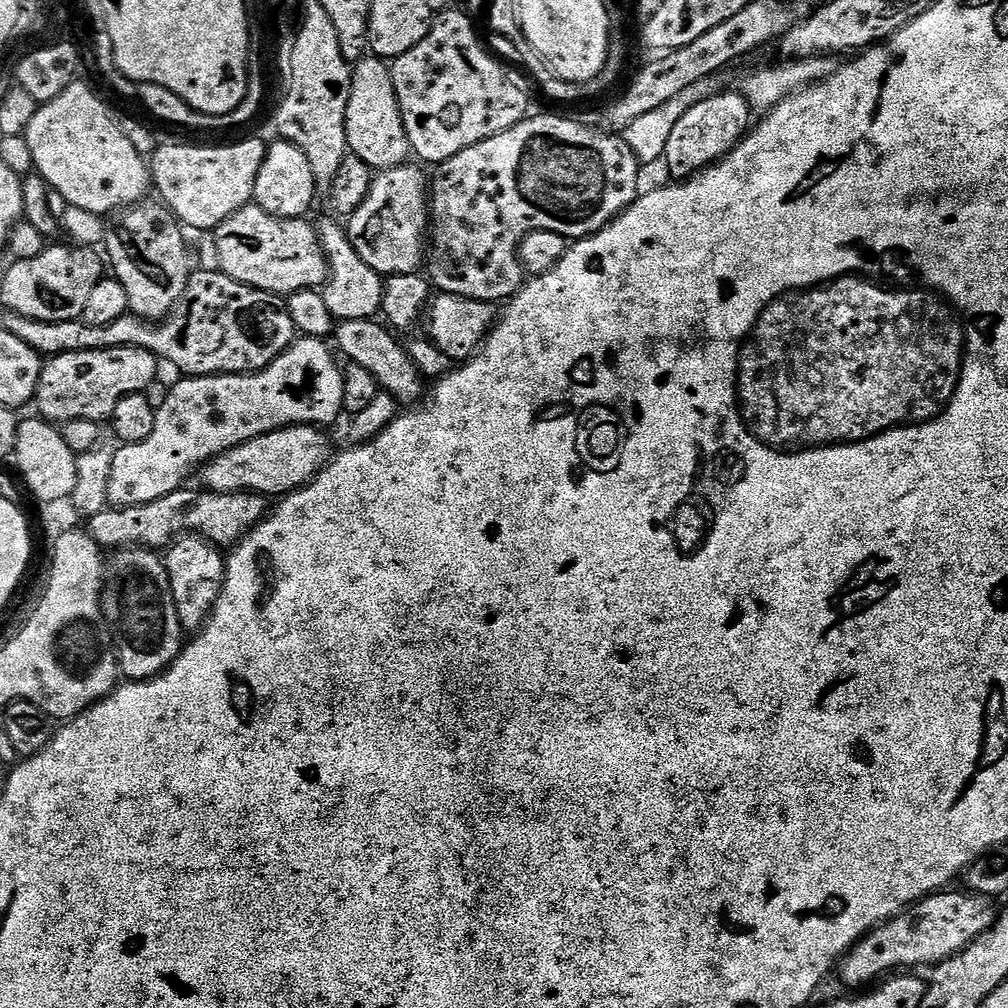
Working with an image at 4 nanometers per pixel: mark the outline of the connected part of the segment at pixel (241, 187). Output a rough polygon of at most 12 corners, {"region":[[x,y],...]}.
{"region":[[265,141],[164,144],[150,184],[185,229],[253,203]]}

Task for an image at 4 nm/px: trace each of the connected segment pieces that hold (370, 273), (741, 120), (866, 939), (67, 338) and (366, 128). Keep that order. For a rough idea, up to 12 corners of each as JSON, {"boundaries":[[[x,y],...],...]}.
{"boundaries":[[[339,219],[318,224],[336,322],[379,317],[385,277]],[[737,91],[686,109],[663,141],[684,182],[729,156],[754,109]],[[968,890],[928,896],[863,936],[838,965],[864,990],[941,964],[996,925]],[[193,271],[153,324],[8,312],[51,358],[141,348],[185,377],[261,372],[298,339],[269,292]],[[383,59],[353,67],[349,153],[374,170],[413,155]]]}

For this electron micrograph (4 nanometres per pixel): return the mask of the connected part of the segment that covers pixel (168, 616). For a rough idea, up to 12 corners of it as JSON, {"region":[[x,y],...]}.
{"region":[[147,548],[110,560],[102,616],[129,681],[186,643],[168,571]]}

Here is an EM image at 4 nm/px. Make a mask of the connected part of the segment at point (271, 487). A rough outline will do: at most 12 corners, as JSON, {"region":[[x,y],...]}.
{"region":[[319,427],[267,432],[199,469],[212,493],[283,498],[334,451]]}

